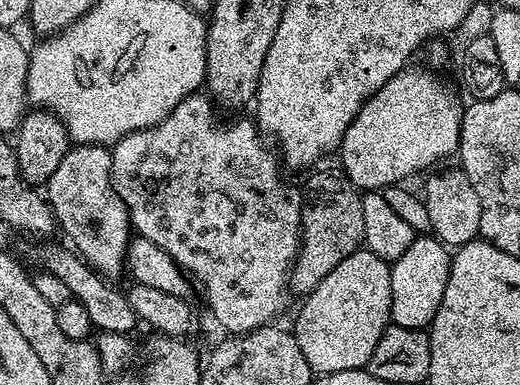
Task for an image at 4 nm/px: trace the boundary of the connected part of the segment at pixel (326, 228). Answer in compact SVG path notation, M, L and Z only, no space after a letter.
M337 169L317 170L304 185L302 244L292 271L292 290L298 296L311 294L316 284L320 284L320 280L324 280L324 276L328 276L328 272L340 264L340 260L352 256L352 252L364 246L363 191L352 185L350 179Z

